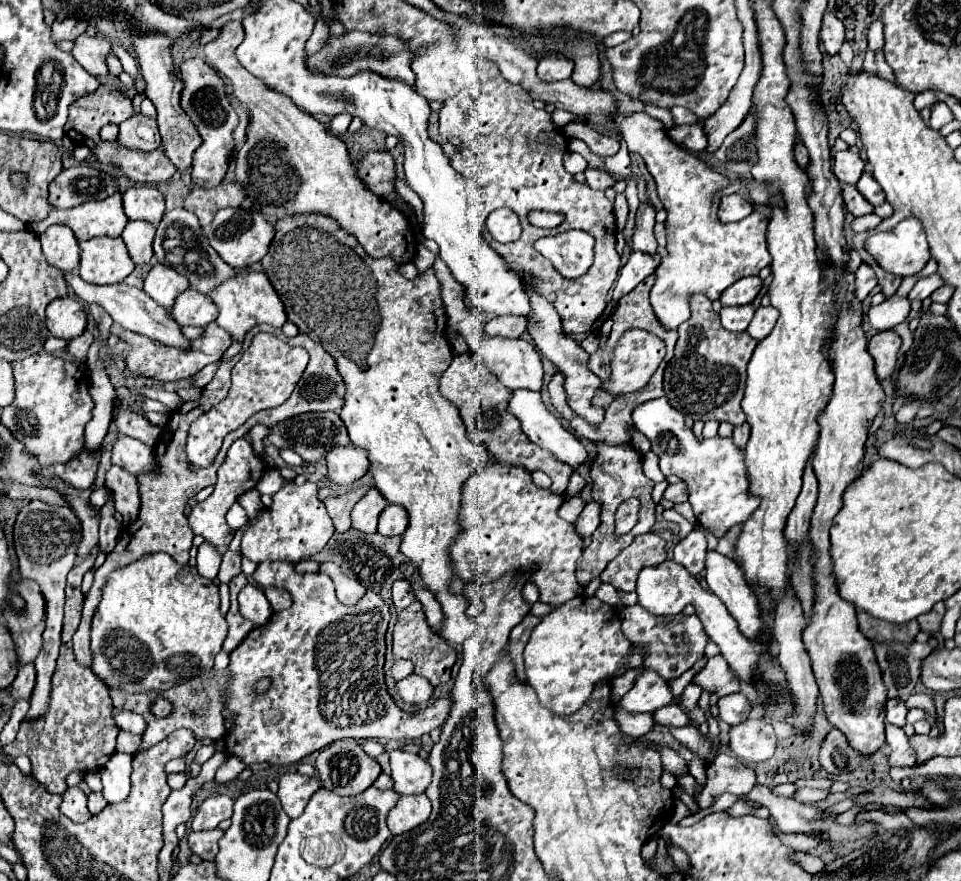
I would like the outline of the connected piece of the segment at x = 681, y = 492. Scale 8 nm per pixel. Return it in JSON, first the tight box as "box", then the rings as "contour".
{"box":[664,482,688,504],"contour":[[[678,482],[678,484],[670,484],[664,492],[664,498],[678,504],[678,502],[686,502],[688,500],[688,490],[684,486],[684,482]]]}

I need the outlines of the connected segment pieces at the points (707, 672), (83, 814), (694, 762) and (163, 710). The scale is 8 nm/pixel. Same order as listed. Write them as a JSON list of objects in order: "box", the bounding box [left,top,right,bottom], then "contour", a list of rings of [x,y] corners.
[{"box":[694,654,740,696],"contour":[[[720,654],[708,660],[706,668],[700,670],[700,674],[696,674],[694,684],[702,686],[704,690],[714,692],[718,696],[728,696],[728,694],[734,694],[740,690],[740,680],[736,678],[732,668],[728,666],[728,662],[724,662],[724,658]]]},{"box":[60,786,92,822],"contour":[[[72,786],[64,792],[60,812],[68,816],[72,822],[86,822],[92,816],[86,806],[86,794],[78,786]]]},{"box":[688,754,706,800],"contour":[[[694,754],[692,756],[692,760],[688,762],[688,772],[696,778],[696,782],[698,782],[698,788],[696,788],[696,792],[692,794],[694,796],[694,800],[698,798],[698,794],[702,792],[702,788],[704,788],[704,784],[706,784],[706,766],[704,766],[704,762]]]},{"box":[150,698,172,718],"contour":[[[154,698],[154,702],[150,704],[150,712],[156,716],[156,718],[164,718],[164,716],[170,716],[172,714],[172,702],[168,698]]]}]

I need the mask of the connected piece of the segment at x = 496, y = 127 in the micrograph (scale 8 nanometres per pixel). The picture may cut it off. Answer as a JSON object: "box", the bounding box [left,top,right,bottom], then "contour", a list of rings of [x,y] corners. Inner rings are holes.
{"box":[440,70,620,338],"contour":[[[500,70],[496,76],[476,88],[464,88],[454,98],[448,98],[440,112],[440,136],[460,138],[462,146],[456,154],[450,156],[452,168],[466,178],[466,220],[468,226],[480,227],[486,242],[512,266],[518,270],[522,278],[526,278],[526,286],[538,288],[540,294],[554,304],[556,312],[562,318],[562,328],[572,338],[582,338],[590,332],[592,324],[602,316],[606,308],[606,294],[614,284],[620,270],[620,256],[616,252],[616,220],[612,202],[596,190],[588,190],[586,184],[580,184],[568,174],[562,166],[562,154],[568,150],[570,136],[552,122],[552,116],[545,109],[537,109],[533,105],[530,94],[518,86],[502,78]],[[506,206],[514,210],[522,224],[520,240],[512,244],[500,244],[492,240],[488,234],[488,212]],[[530,210],[548,210],[562,212],[566,216],[564,228],[540,230],[528,226],[526,214]],[[566,230],[590,230],[594,236],[594,264],[576,280],[562,278],[556,268],[532,250],[532,244],[542,236],[556,236]]]}

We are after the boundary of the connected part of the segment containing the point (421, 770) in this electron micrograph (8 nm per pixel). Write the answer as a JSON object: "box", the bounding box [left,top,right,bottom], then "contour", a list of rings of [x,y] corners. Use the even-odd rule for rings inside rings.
{"box":[390,750,430,796],"contour":[[[392,750],[390,752],[390,768],[392,768],[392,780],[394,780],[394,792],[400,796],[414,796],[424,794],[424,790],[430,784],[430,766],[426,760],[422,760],[418,754],[410,754],[404,750]]]}

